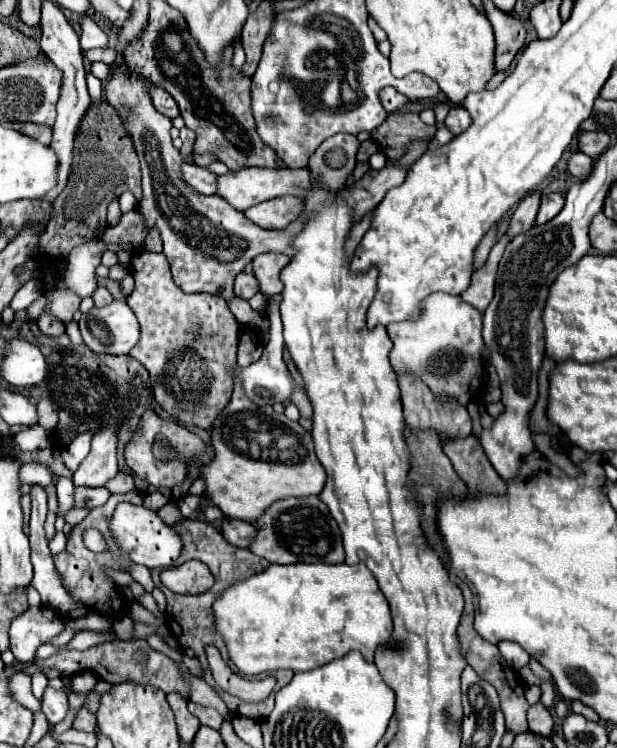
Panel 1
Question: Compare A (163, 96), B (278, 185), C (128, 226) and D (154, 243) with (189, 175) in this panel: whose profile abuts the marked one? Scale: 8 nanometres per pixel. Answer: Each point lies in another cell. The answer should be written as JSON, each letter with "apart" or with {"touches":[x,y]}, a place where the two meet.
{"A":"apart","B":{"touches":[216,185]},"C":"apart","D":"apart"}

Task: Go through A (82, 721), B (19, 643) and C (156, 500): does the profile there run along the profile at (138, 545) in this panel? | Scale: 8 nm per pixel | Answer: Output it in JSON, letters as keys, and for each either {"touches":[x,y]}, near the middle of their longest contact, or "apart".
{"A":"apart","B":"apart","C":{"touches":[149,508]}}

